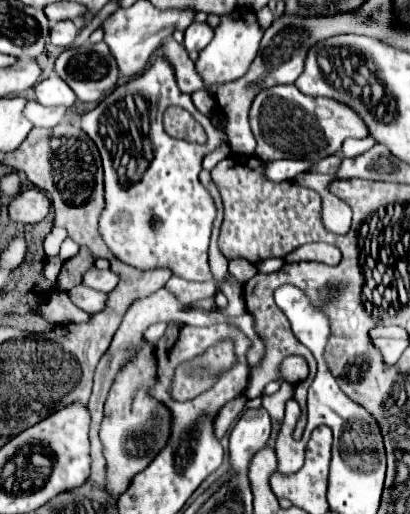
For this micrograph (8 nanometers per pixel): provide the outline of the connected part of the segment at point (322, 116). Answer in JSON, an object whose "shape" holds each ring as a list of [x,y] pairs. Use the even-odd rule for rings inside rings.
{"shape":[[[293,84],[273,86],[259,92],[253,100],[249,122],[257,140],[253,154],[263,162],[273,162],[279,158],[315,162],[335,154],[345,138],[365,138],[369,134],[365,122],[349,106],[343,106],[341,102],[335,102],[331,98],[307,96]]]}

